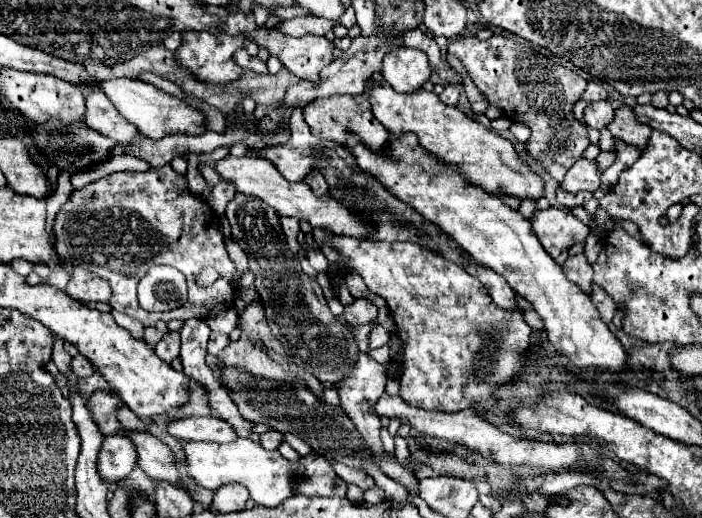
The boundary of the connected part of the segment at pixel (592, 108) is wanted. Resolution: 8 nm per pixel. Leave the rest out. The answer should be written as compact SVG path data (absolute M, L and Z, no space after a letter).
M595 101L595 103L589 103L587 109L585 109L585 115L583 115L585 123L589 127L595 127L595 129L603 129L611 123L613 119L613 105L609 101Z

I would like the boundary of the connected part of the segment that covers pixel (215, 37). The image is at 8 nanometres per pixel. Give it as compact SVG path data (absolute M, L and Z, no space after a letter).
M181 31L181 45L175 51L175 61L191 71L203 83L233 83L243 77L243 69L233 61L233 53L243 47L245 35L209 33L209 31Z

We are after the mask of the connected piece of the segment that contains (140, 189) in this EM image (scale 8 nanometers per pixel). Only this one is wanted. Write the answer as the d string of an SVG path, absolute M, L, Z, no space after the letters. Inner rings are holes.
M171 165L163 167L151 167L145 173L139 171L119 171L111 173L99 181L93 181L85 185L83 189L77 189L71 193L69 201L59 209L59 215L55 217L53 233L55 233L55 247L61 259L75 267L85 267L99 275L101 279L107 279L113 289L113 303L111 307L141 321L145 327L155 327L157 321L171 321L171 319L205 319L207 315L217 315L223 311L229 311L235 307L235 263L229 259L223 243L223 235L217 229L219 219L215 211L209 207L207 201L195 197L189 189L189 181L185 175L177 173ZM185 257L207 257L207 263L203 267L213 267L221 277L213 285L199 285L197 275L201 269L187 269L185 271ZM167 263L177 267L187 277L189 287L189 299L185 305L181 305L173 313L147 313L137 303L137 283L143 277L143 271L151 265Z

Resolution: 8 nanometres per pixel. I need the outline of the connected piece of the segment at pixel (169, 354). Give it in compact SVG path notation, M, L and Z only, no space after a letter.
M171 331L165 333L165 337L157 343L155 353L167 363L177 359L179 357L179 333L171 333Z

